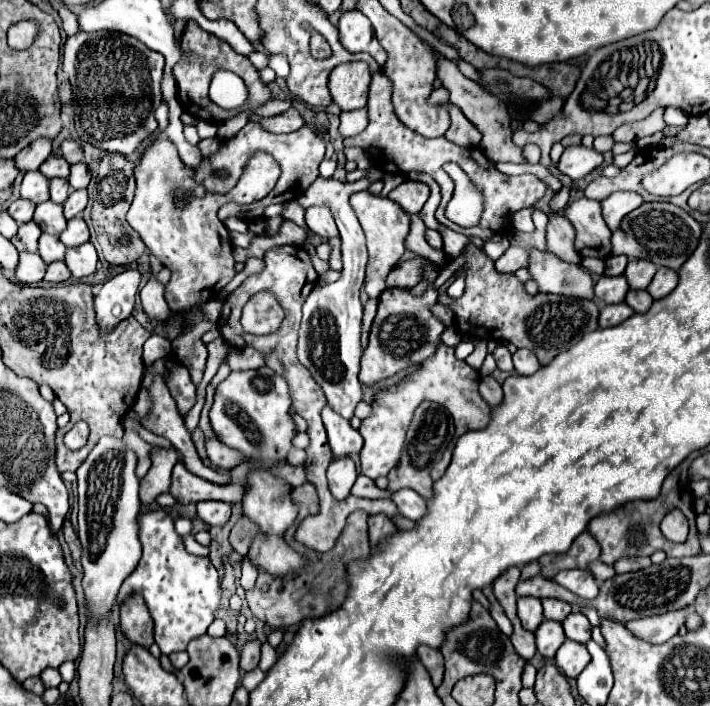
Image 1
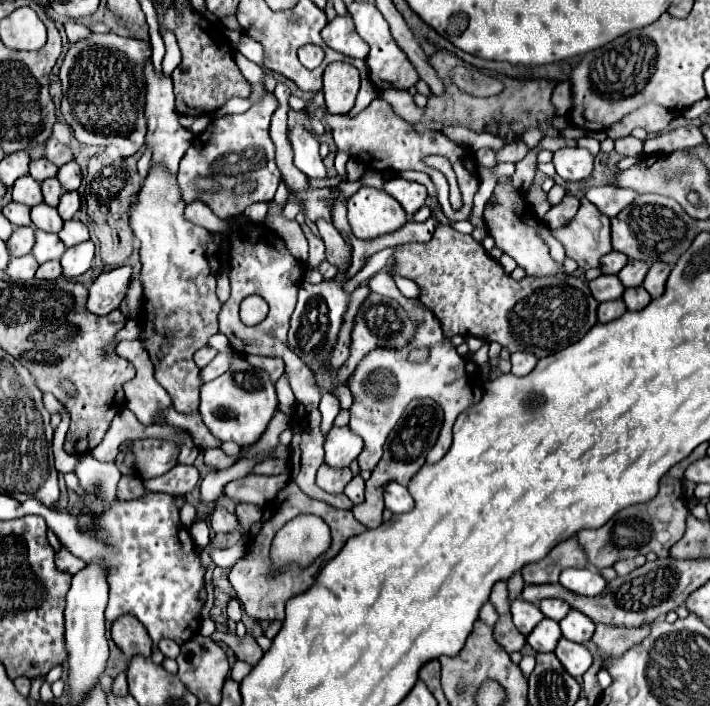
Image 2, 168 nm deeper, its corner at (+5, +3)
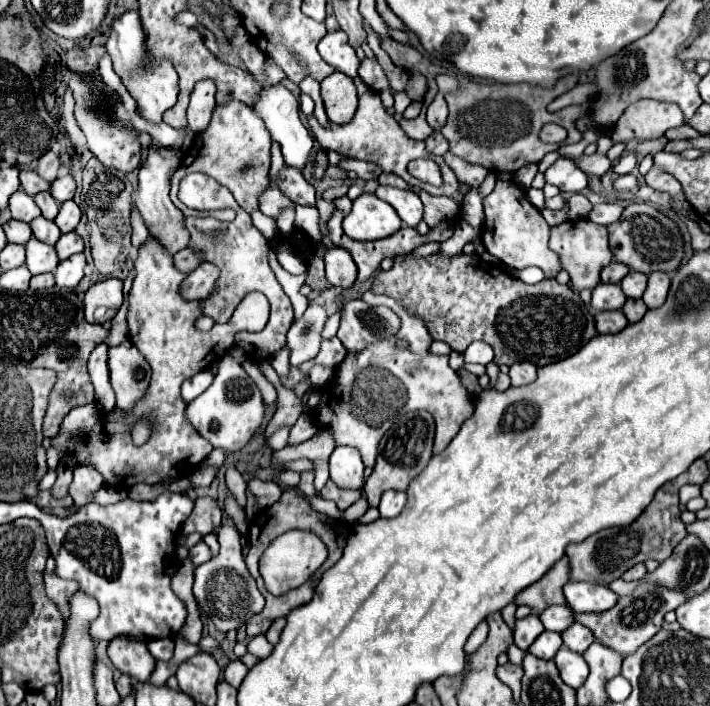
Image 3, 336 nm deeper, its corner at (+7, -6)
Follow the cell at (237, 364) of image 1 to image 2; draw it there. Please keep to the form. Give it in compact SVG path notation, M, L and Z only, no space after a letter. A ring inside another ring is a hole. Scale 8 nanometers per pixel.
M219 352L219 354L201 370L203 382L215 380L215 378L221 376L223 372L227 372L229 366L231 366L231 360L233 360L233 352Z

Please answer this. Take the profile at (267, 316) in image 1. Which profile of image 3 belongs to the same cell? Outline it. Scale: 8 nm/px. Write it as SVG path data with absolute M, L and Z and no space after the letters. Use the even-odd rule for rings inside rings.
M147 239L141 247L139 257L135 259L135 271L137 275L129 291L127 327L131 341L151 365L149 387L133 409L121 411L121 421L111 421L109 415L101 415L89 433L57 433L51 439L51 445L61 453L57 481L51 487L51 495L55 499L65 499L69 495L73 471L79 465L91 465L97 469L103 475L105 487L113 487L117 491L129 491L137 483L155 485L163 479L191 475L207 459L213 447L203 437L197 437L197 431L185 421L185 401L179 393L181 383L187 377L211 367L235 345L233 323L237 325L237 331L261 331L267 325L269 301L261 293L249 293L225 325L215 325L207 333L197 331L193 323L201 317L199 301L185 301L179 295L179 283L187 275L173 267L171 255L157 247L157 241ZM161 301L167 301L167 307L163 307ZM139 419L149 419L153 429L151 437L137 447L131 439L131 427Z

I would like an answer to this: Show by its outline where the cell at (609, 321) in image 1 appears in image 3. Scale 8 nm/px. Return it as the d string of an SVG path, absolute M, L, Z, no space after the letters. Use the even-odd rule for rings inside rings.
M601 311L595 315L595 327L599 333L619 333L629 325L623 311Z

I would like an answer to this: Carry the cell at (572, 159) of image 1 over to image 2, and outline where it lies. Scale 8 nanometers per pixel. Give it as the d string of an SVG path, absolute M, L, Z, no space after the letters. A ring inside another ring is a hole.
M561 148L553 154L557 174L567 182L579 182L593 170L595 156L585 148Z

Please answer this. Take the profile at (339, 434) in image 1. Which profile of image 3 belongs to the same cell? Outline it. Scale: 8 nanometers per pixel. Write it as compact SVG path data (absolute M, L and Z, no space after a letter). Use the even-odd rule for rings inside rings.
M335 447L329 459L329 471L331 471L331 479L341 489L363 487L365 465L361 461L361 455L353 447Z

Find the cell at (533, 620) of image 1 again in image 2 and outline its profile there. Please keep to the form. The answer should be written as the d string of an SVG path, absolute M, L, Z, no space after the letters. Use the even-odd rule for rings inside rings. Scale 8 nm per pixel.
M515 598L515 600L511 602L511 614L513 614L513 624L515 624L517 630L519 630L521 634L525 634L525 636L531 634L531 630L545 618L535 604L525 602L525 600L521 600L521 598Z

